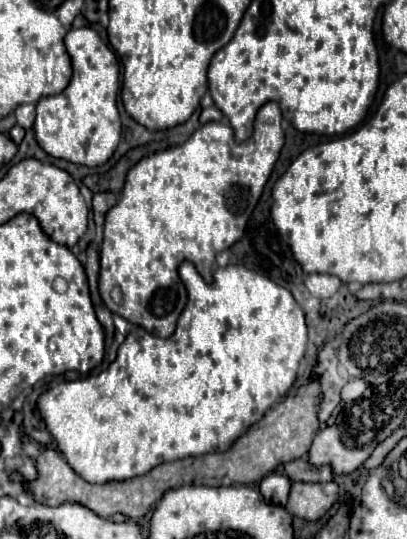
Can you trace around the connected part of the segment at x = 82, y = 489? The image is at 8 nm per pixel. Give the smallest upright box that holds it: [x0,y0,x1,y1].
[25,382,319,520]

